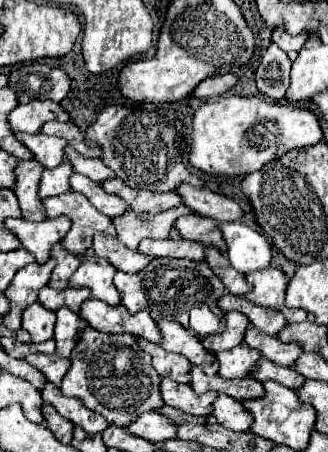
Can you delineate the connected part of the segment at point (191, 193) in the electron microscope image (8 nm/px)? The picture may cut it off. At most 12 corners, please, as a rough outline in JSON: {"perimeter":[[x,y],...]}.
{"perimeter":[[182,182],[176,192],[194,214],[240,220],[234,200]]}

